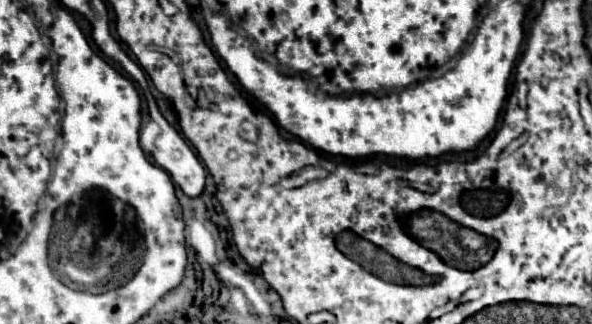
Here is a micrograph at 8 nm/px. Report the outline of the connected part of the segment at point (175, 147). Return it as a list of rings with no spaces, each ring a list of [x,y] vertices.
[[[163,122],[161,126],[165,130],[155,140],[155,150],[153,150],[155,162],[169,172],[173,182],[179,184],[187,196],[199,196],[205,186],[203,164],[193,154],[189,144],[179,136],[179,132],[167,128],[167,122]]]

